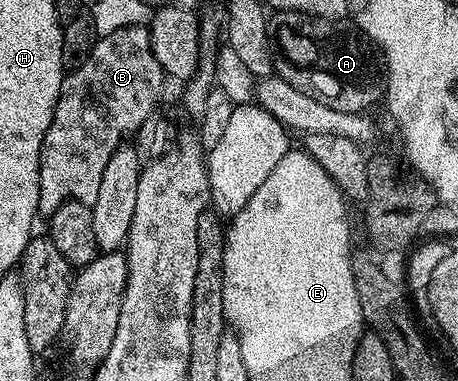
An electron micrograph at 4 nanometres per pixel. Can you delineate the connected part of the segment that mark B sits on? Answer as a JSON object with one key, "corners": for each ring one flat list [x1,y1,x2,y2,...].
{"corners":[[144,25,119,27,105,37,98,37,87,63,83,67,66,72,65,82,61,85,55,115,47,135,43,135,39,155,39,179,37,180,37,212,48,219,65,201,75,201,78,206,91,207,99,199,99,183,107,167,107,159,120,149,125,137,136,134,140,125,157,109,161,97,163,74,159,59,151,51,149,30]]}

